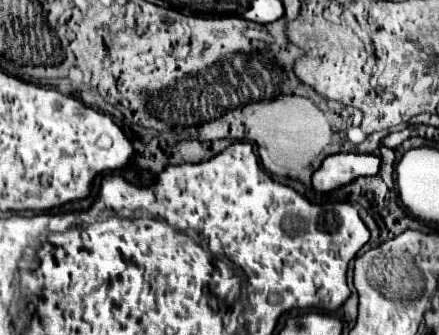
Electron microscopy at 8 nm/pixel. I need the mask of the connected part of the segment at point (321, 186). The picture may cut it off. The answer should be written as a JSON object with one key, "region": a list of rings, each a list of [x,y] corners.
{"region":[[[329,155],[313,175],[313,189],[315,193],[329,193],[333,189],[353,183],[357,177],[375,175],[379,171],[379,163],[381,159],[375,155]]]}

